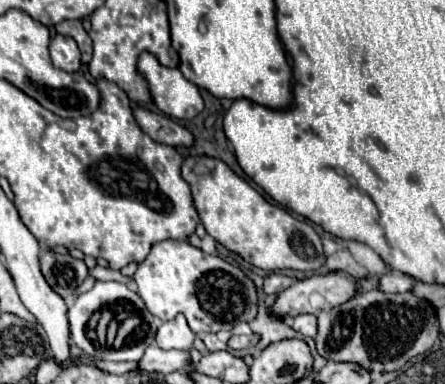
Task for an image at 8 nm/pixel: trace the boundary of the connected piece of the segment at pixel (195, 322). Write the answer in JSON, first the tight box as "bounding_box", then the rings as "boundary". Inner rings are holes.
{"bounding_box":[135,240,257,334],"boundary":[[[163,240],[151,246],[151,252],[139,262],[135,272],[137,294],[147,310],[161,318],[171,320],[175,314],[185,314],[189,328],[197,334],[229,330],[237,322],[249,322],[257,314],[257,292],[253,282],[233,264],[181,240]]]}

